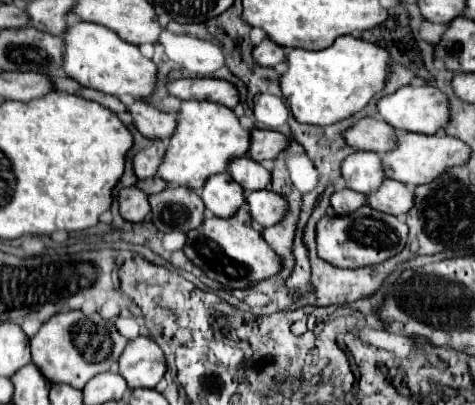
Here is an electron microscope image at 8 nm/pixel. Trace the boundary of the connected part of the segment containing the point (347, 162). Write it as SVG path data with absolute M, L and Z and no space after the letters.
M354 152L340 164L342 178L350 190L370 194L386 178L380 166L380 156L376 152Z

